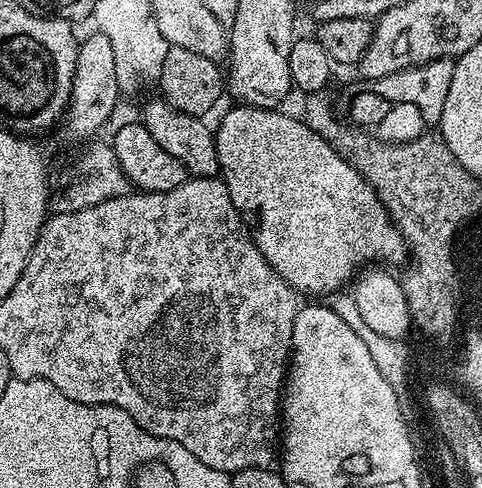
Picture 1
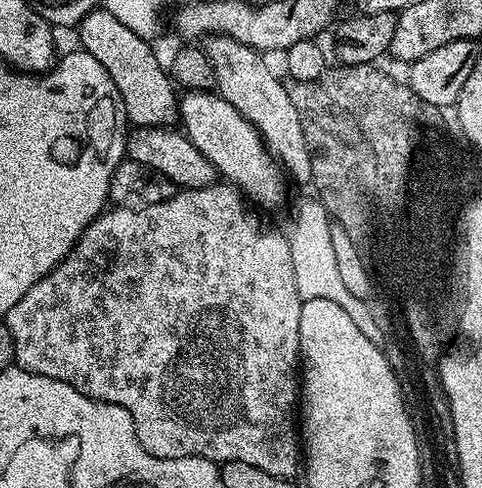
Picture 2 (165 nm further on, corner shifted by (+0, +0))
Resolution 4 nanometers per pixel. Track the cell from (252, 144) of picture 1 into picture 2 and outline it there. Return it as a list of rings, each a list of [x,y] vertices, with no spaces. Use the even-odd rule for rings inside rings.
[[[185,91],[178,100],[178,120],[182,131],[206,158],[210,158],[217,173],[227,183],[235,186],[249,201],[273,200],[280,204],[284,200],[285,173],[273,159],[257,129],[242,114],[215,91]]]

